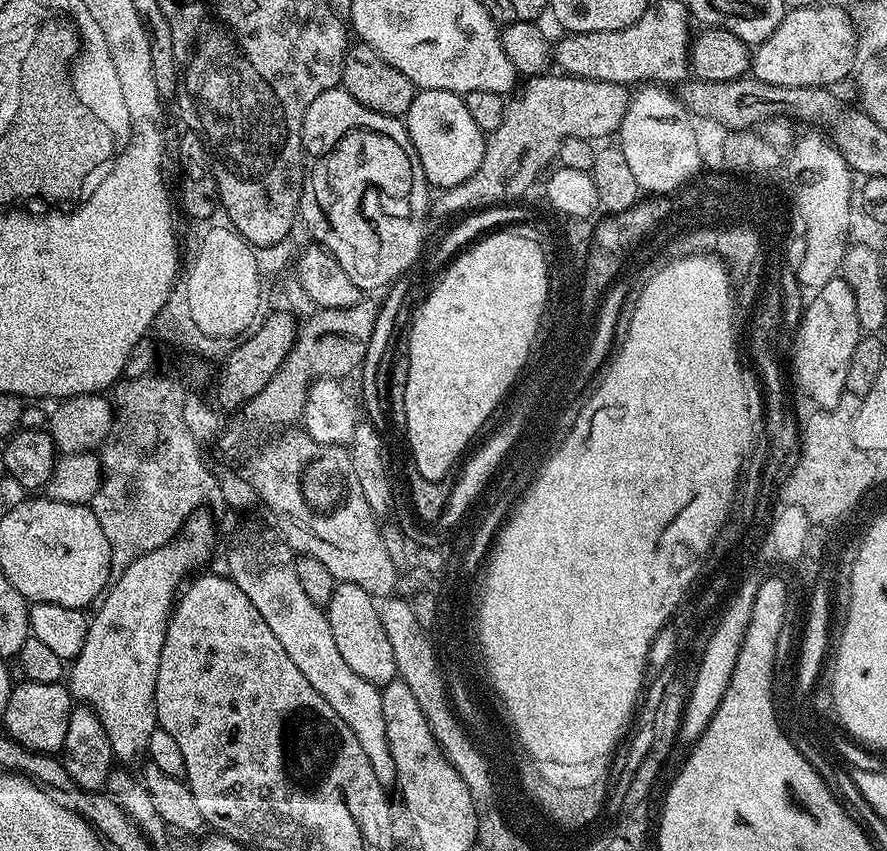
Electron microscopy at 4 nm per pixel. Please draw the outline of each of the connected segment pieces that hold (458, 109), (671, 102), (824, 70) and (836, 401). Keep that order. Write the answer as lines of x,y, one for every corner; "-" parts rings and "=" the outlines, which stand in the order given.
429,88
417,91
408,107
406,123
410,142
414,142
414,150
418,150
422,162
424,179
433,189
458,186
482,166
486,134
474,123
470,110
466,110
461,93
=
645,83
637,87
631,93
626,118
622,118
618,133
618,147
626,156
637,186
648,194
675,193
687,185
700,168
700,144
692,129
690,113
667,90
659,83
=
832,4
811,8
790,8
782,22
752,52
751,75
770,86
826,88
844,80
857,67
856,30
847,11
=
842,278
826,282
824,288
815,293
808,304
804,317
800,320
800,329
796,332
796,341
792,344
792,372
800,383
800,388
813,400
820,410
831,410
842,404
846,396
846,370
850,370
850,358
854,358
854,346
861,338
858,322
858,302
854,300
854,290

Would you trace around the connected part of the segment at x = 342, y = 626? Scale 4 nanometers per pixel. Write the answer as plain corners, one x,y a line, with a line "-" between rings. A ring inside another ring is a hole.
337,583
334,594
326,605
330,631
334,634
334,643
346,666
358,674
358,678
366,678
366,682
383,686
397,679
394,650
390,650
390,638
386,638
386,630
382,630
382,618
375,610
372,595
362,586

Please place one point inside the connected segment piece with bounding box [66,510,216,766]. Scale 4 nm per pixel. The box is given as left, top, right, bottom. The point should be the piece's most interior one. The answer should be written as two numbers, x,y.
115,673

